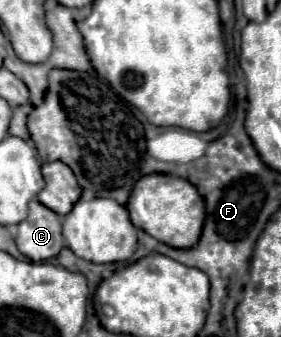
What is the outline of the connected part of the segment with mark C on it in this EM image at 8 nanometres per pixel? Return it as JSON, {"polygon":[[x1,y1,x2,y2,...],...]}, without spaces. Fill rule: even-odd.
{"polygon":[[36,198,30,200,28,216,18,224,16,246,32,262,58,256,64,248,60,216,42,206]]}

